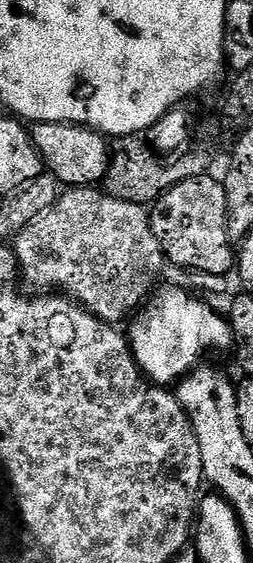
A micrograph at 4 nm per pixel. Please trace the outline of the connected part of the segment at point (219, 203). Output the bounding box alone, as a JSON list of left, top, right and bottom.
[147,174,235,276]

